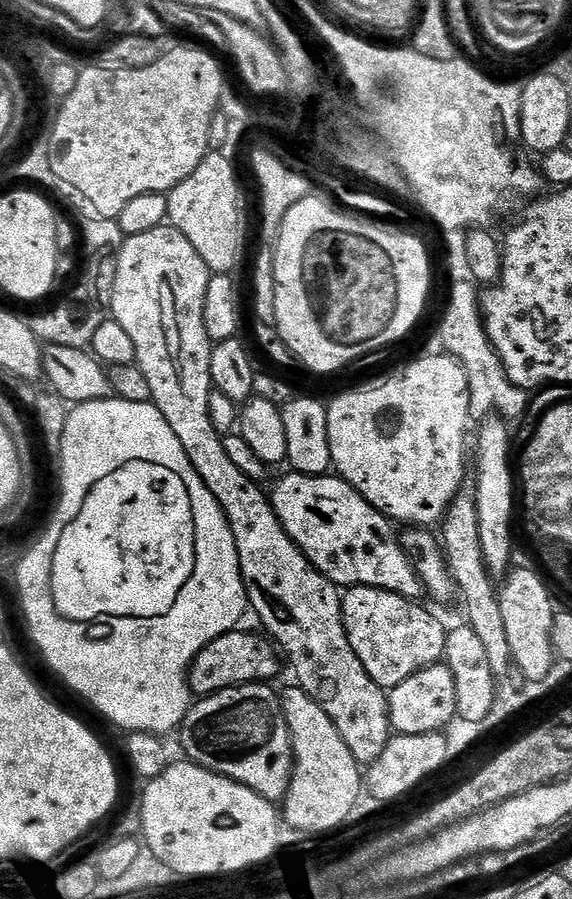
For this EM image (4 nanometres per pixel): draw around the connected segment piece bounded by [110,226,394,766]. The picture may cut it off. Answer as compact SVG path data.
M165 226L146 230L146 234L127 237L116 255L115 267L111 319L116 320L118 326L124 327L126 335L134 341L135 365L140 368L150 386L151 403L156 405L162 418L166 418L178 442L182 442L182 450L186 450L190 466L198 470L198 478L206 482L206 490L214 494L218 506L222 506L230 522L230 530L238 546L238 562L248 591L251 611L256 611L257 618L264 623L263 631L279 645L287 663L288 660L292 663L292 672L296 675L295 683L306 694L310 694L310 698L314 698L314 702L318 702L318 706L326 710L330 722L338 726L338 734L342 734L342 742L346 742L357 764L371 766L382 754L382 750L386 750L388 741L394 735L388 713L388 692L380 688L378 682L370 678L370 674L366 674L366 666L362 666L358 654L354 654L354 648L350 646L350 638L346 634L342 618L341 589L324 577L304 557L303 550L289 538L278 514L272 508L269 493L265 489L263 492L257 481L242 474L242 470L234 466L230 454L226 454L224 436L214 430L214 422L210 422L210 394L214 391L210 358L214 342L206 334L204 321L206 286L210 279L206 262L202 262L198 250L190 246L186 234Z

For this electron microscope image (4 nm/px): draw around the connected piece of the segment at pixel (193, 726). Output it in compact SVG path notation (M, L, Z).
M261 682L259 684L243 684L237 688L227 688L221 692L215 692L213 696L205 696L197 699L189 708L186 715L184 715L184 723L178 729L178 737L180 736L180 744L184 747L184 752L191 763L197 764L199 768L204 768L207 772L215 772L217 776L225 776L232 779L235 784L246 786L250 790L257 792L262 798L271 800L273 802L283 801L284 796L288 792L288 787L292 781L292 735L288 729L288 723L284 717L284 706L278 692L272 689L267 683Z

